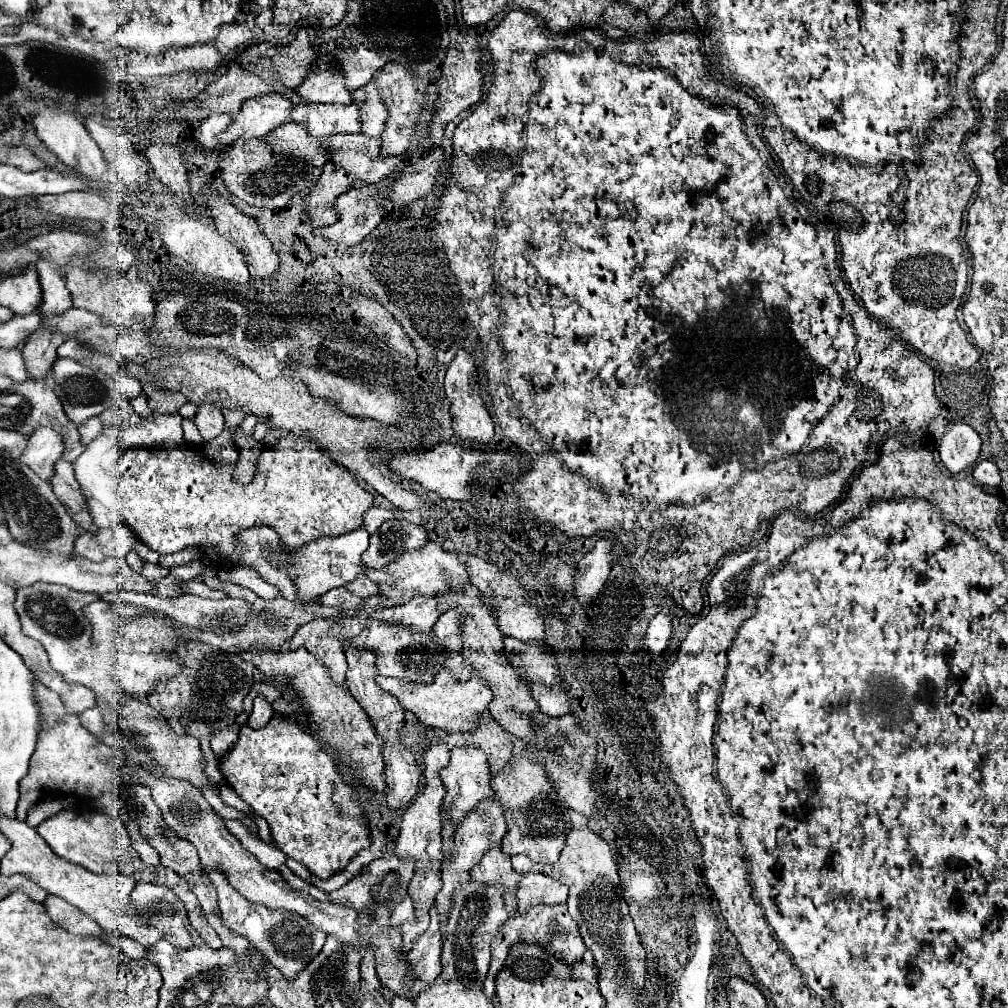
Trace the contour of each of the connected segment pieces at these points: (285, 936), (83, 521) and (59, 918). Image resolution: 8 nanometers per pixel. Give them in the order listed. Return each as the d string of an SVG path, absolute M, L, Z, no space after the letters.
M212 880L212 884L218 892L218 906L222 910L224 926L230 928L232 932L244 936L250 944L254 944L262 952L262 956L266 956L266 960L272 966L276 966L284 976L292 978L294 974L298 974L322 950L322 946L326 942L326 934L322 934L322 930L318 930L316 926L310 926L304 918L298 918L286 910L284 912L270 910L262 904L248 902L226 880Z
M60 460L56 464L56 476L52 478L52 488L54 494L58 496L58 500L68 508L68 514L72 516L72 520L82 528L88 530L92 536L98 532L98 528L94 526L86 500L80 492L80 484L74 478L74 468L70 462Z
M46 896L46 900L42 902L48 910L48 916L58 922L60 928L74 932L78 936L102 936L104 930L86 914L82 914L80 910L76 910L74 906L70 906L66 900L56 898L56 896Z

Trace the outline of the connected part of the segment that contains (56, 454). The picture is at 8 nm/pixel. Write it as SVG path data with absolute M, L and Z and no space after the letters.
M36 430L26 444L26 450L22 452L22 462L30 466L42 480L50 482L54 476L54 464L62 456L62 438L54 434L54 430Z

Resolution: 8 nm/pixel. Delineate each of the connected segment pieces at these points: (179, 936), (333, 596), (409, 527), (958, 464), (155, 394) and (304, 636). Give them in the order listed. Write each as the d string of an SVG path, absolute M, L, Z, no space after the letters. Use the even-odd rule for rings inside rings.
M138 882L130 894L130 902L136 906L142 922L162 930L176 950L182 952L194 944L186 928L188 914L184 902L168 886Z
M340 586L340 588L334 588L334 590L326 592L324 596L320 596L320 604L322 606L332 606L332 608L338 608L340 612L344 612L344 610L358 608L362 604L362 598L348 592L344 586Z
M388 520L376 534L370 536L370 546L362 554L362 564L379 570L388 562L394 562L398 554L404 554L412 548L422 548L422 544L426 542L426 530L420 524L412 524L406 520Z
M956 422L942 438L938 448L940 460L950 474L958 474L976 464L982 440L974 428L964 422Z
M142 384L144 394L148 398L148 406L160 414L176 414L182 404L186 404L186 396L178 392L164 392L150 384Z
M312 620L310 624L304 624L292 636L288 650L298 650L298 648L308 650L328 668L332 682L344 686L346 670L348 670L346 656L344 656L344 642L328 634L332 624L334 620Z

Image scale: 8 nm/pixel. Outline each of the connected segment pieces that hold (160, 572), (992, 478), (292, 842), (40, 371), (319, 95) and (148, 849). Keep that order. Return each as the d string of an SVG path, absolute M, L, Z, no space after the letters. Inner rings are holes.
M144 562L144 568L142 568L142 576L146 580L160 580L164 576L168 576L170 570L168 568L162 568L160 564L150 564L150 562Z
M990 460L978 462L978 464L974 466L974 470L972 470L972 476L974 476L974 480L976 480L978 484L982 484L982 486L994 486L994 488L998 488L1000 482L1002 482L996 464L990 462Z
M274 716L264 728L258 728L258 730L254 730L254 728L250 728L250 726L242 726L242 728L240 728L238 742L230 748L230 752L226 752L226 754L220 758L220 770L222 770L224 778L228 780L228 784L234 788L234 792L236 792L258 816L262 816L262 818L268 822L270 834L274 836L274 844L276 844L288 858L294 858L294 860L298 860L300 864L304 864L304 866L310 870L310 874L318 876L320 880L326 880L326 878L338 874L340 870L344 870L344 866L346 866L362 848L368 846L368 822L366 822L366 816L362 814L362 810L358 810L358 814L356 814L354 818L348 818L348 816L342 816L340 810L334 806L334 794L336 794L336 790L338 790L338 796L340 796L340 798L350 798L354 804L358 804L358 802L354 800L354 788L352 788L350 784L346 784L344 778L340 776L332 754L326 752L326 750L322 748L322 744L320 744L310 732L298 728L298 724L296 724L296 722L290 722L286 716Z
M40 328L22 348L22 356L24 356L24 364L26 370L30 374L30 378L40 380L48 374L48 370L52 368L52 364L56 362L56 348L66 340L64 334L52 332L48 328Z
M314 68L308 72L304 82L296 88L296 94L304 102L322 102L322 104L350 104L350 92L344 88L344 78L340 72Z
M138 836L138 840L132 838L132 848L138 852L138 856L144 860L144 864L158 864L160 862L158 852L142 836Z

